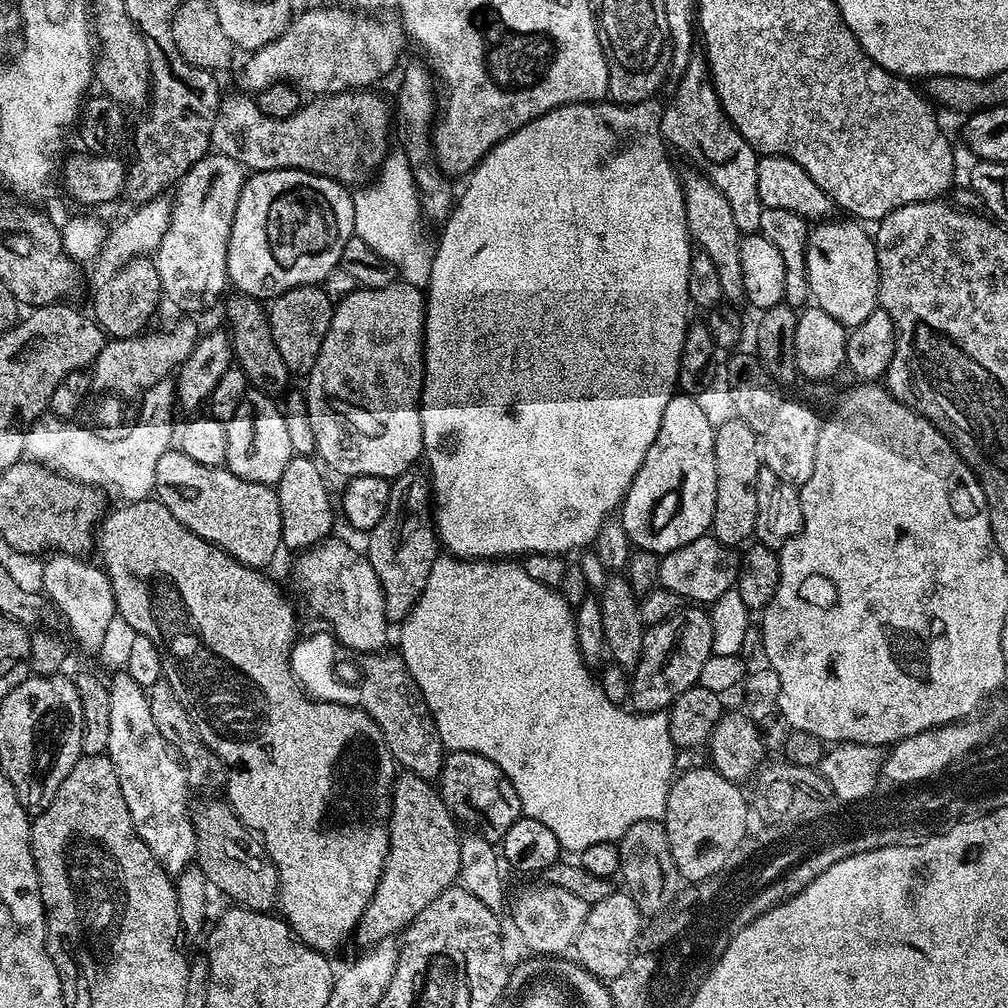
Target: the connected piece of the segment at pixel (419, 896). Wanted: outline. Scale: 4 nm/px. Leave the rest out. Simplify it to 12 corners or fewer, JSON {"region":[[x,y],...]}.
{"region":[[392,781],[384,873],[355,943],[403,933],[460,875],[439,791]]}

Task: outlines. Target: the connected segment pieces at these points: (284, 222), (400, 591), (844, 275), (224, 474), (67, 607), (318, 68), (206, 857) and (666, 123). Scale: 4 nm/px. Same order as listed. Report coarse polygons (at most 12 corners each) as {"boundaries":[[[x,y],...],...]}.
{"boundaries":[[[297,168],[245,179],[228,283],[261,302],[338,267],[352,192]],[[391,481],[366,553],[389,623],[409,616],[440,555],[431,481]],[[863,223],[808,233],[815,307],[857,328],[878,306],[876,242]],[[159,459],[155,499],[186,530],[264,570],[281,551],[273,485]],[[52,554],[40,580],[76,644],[108,640],[116,599],[108,573]],[[342,6],[309,7],[244,64],[259,94],[366,90],[407,33]],[[227,799],[191,805],[196,858],[233,905],[271,913],[280,879]],[[693,54],[660,133],[760,231],[758,153]]]}

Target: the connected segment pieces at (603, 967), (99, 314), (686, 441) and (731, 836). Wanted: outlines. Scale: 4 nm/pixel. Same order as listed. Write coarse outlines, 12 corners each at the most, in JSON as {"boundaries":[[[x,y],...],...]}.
{"boundaries":[[[627,892],[591,905],[574,945],[600,980],[630,966],[642,917]],[[152,256],[100,284],[91,315],[114,340],[141,335],[162,304]],[[670,398],[618,521],[637,549],[711,529],[716,428]],[[711,766],[673,779],[662,823],[685,881],[749,833],[750,800]]]}

